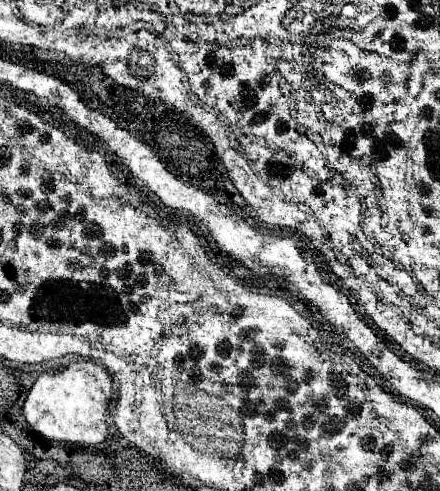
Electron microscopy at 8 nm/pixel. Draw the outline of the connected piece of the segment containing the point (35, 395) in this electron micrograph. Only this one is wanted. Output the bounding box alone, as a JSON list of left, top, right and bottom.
[24,362,112,446]

